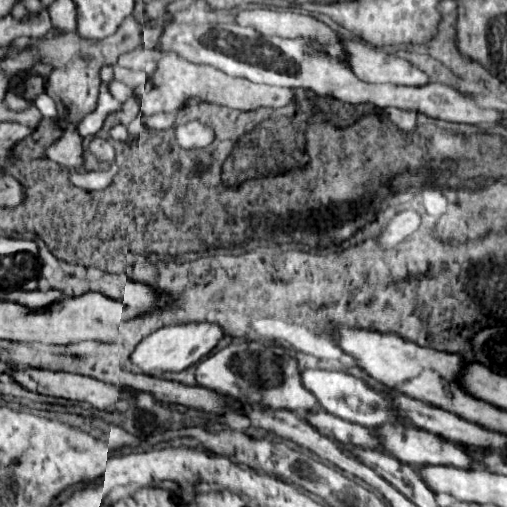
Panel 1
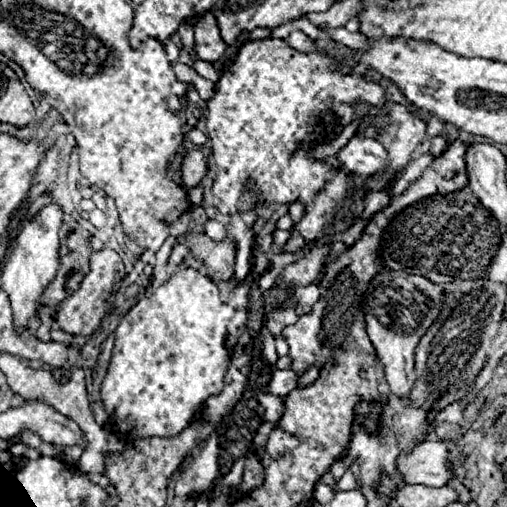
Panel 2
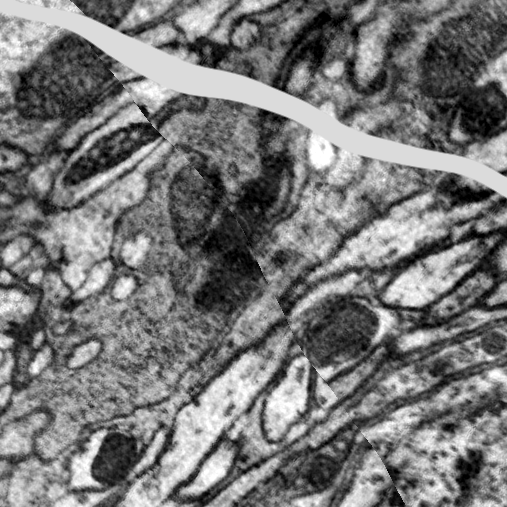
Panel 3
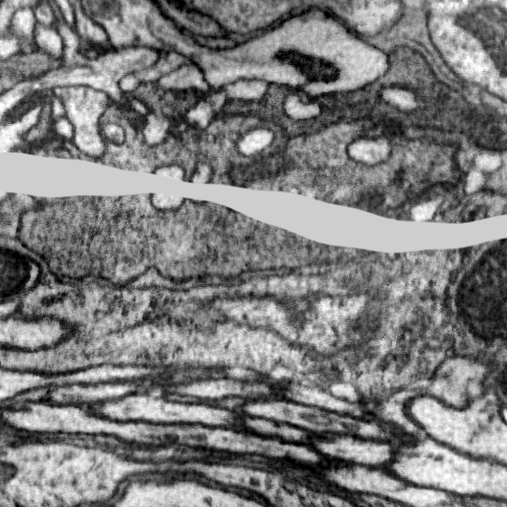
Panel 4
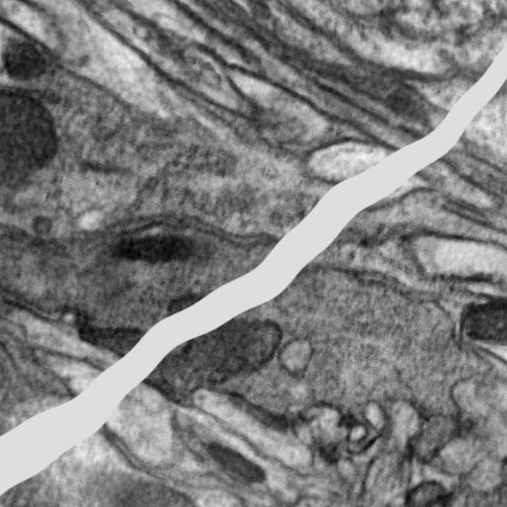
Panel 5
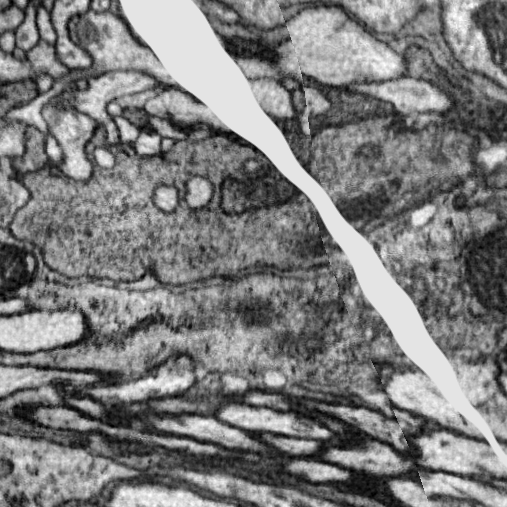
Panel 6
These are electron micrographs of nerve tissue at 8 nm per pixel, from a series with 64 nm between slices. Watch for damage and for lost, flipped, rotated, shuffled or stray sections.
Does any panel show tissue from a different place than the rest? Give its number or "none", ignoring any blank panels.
2

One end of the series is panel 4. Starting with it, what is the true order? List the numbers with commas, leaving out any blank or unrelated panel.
4, 6, 5, 1, 3

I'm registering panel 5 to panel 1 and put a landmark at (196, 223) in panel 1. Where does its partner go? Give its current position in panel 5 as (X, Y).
(315, 301)

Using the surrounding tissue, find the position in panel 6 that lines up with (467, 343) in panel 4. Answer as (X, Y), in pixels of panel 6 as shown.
(478, 312)

